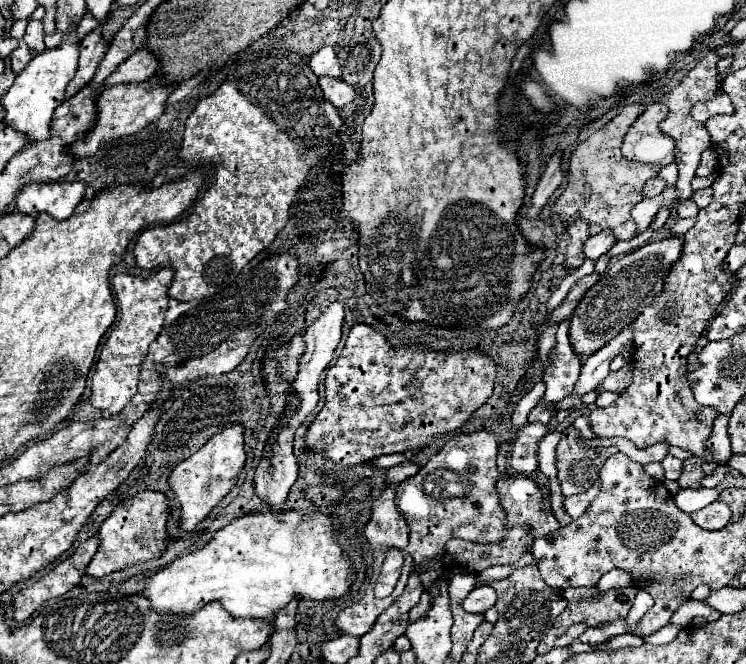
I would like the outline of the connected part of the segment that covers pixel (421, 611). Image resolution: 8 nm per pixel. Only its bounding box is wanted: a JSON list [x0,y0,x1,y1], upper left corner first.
[409,593,431,622]

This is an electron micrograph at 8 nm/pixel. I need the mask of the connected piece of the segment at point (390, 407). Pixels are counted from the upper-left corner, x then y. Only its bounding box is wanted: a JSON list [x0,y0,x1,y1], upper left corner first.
[305,323,495,465]

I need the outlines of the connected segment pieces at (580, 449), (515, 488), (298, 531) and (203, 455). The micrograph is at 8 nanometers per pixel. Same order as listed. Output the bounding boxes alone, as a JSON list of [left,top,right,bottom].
[[557,427,617,497],[445,475,559,575],[143,509,355,619],[169,425,247,531]]

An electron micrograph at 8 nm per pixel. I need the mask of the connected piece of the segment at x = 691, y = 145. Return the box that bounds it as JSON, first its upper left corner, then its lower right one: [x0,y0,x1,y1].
[659,55,719,211]

